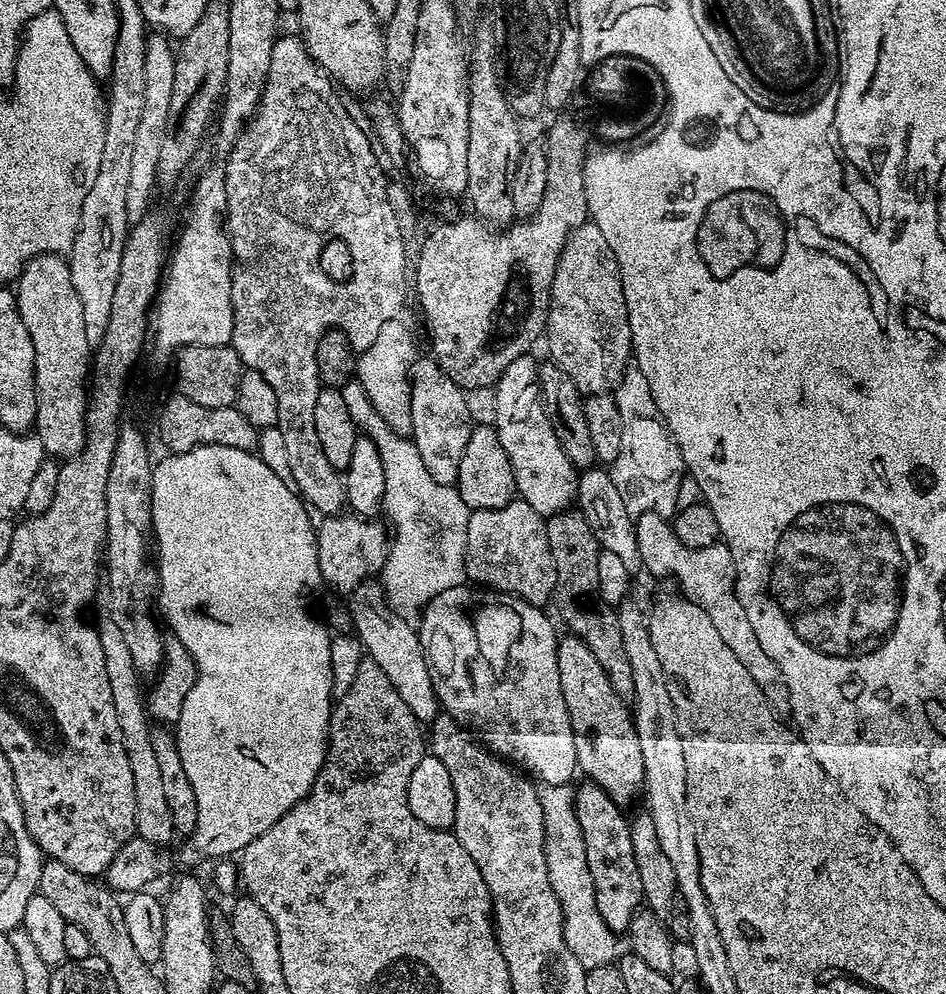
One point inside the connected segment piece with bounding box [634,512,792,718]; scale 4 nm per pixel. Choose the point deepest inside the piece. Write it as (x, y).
(707, 575)

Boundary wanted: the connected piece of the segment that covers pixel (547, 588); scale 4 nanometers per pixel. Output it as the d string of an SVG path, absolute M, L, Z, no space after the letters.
M513 498L501 508L477 508L469 515L466 526L466 550L464 571L469 581L489 589L503 592L512 598L544 606L553 599L556 591L554 554L550 554L550 542L546 538L546 520L539 516L525 500Z

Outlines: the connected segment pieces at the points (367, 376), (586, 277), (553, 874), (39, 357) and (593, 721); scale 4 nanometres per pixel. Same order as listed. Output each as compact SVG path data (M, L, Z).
M403 319L382 322L378 336L370 346L356 356L355 379L366 390L366 398L374 406L374 410L387 422L399 436L408 436L412 430L410 418L410 386L408 385L408 368L418 355L412 334Z
M591 222L578 225L568 235L558 258L558 266L552 283L552 295L548 297L546 340L550 360L569 375L584 396L611 393L624 376L624 370L632 356L632 335L626 310L626 294L622 290L622 278L602 230Z
M544 784L539 793L544 819L546 870L550 886L562 906L566 946L570 946L574 958L578 958L578 962L585 966L611 964L618 956L618 951L616 952L618 936L608 929L606 922L602 922L602 914L598 914L594 878L590 874L590 866L586 866L584 831L582 826L578 826L578 818L572 805L576 797L573 785Z
M57 253L32 257L21 269L16 282L17 304L26 330L35 346L36 396L34 434L42 441L45 453L52 458L72 458L84 449L85 410L92 345L86 338L82 304L70 278L67 261Z
M564 634L556 640L556 657L558 658L558 678L560 679L560 695L566 698L568 723L574 730L574 754L576 766L581 773L585 772L587 779L596 784L613 802L627 806L632 799L639 797L644 782L644 767L642 766L642 750L638 746L638 734L632 725L632 713L625 697L610 686L610 678L606 670L594 658L590 646L582 642L582 638Z

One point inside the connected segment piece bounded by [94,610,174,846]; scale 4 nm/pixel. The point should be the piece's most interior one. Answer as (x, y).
(153, 816)

